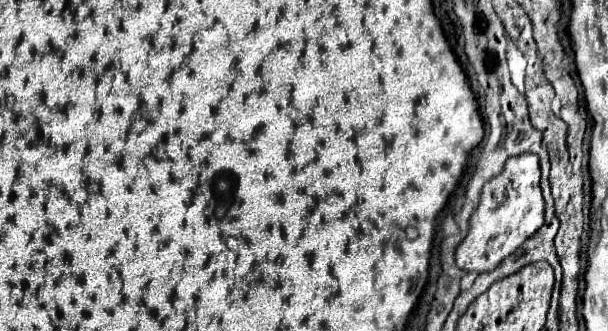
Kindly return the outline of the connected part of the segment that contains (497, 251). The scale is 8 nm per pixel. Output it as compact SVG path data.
M524 153L506 161L504 173L488 181L482 189L480 205L470 219L470 233L456 249L460 269L486 273L496 269L504 257L514 253L544 223L544 197L540 189L538 155Z

